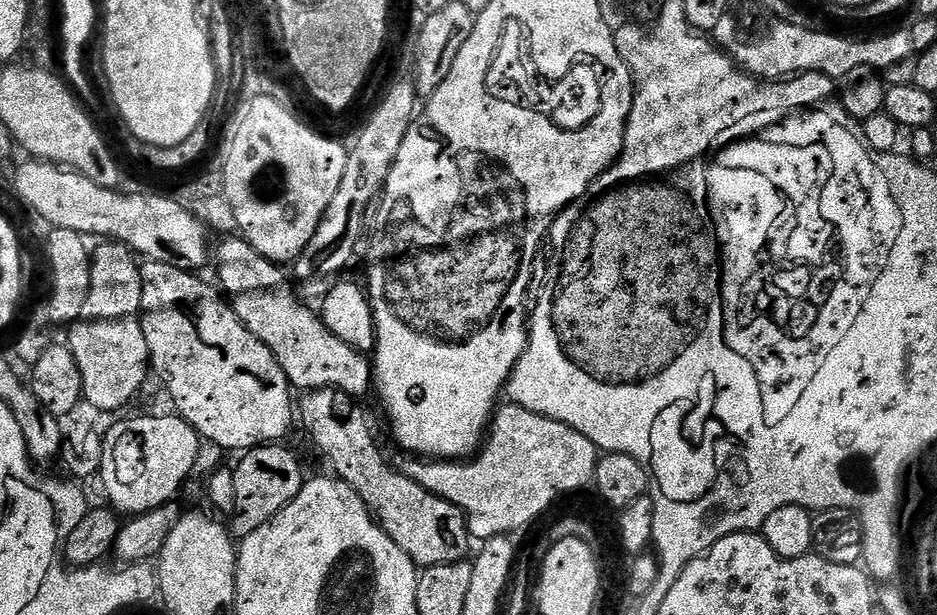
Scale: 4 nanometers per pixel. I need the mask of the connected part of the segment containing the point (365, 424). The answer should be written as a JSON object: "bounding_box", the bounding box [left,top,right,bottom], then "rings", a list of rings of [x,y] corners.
{"bounding_box":[298,388,474,569],"rings":[[[317,388],[303,393],[304,401],[299,401],[298,416],[304,419],[304,428],[312,435],[312,440],[328,455],[328,460],[332,463],[331,471],[339,479],[347,484],[366,502],[371,508],[373,516],[380,521],[380,524],[387,529],[388,533],[402,550],[421,569],[430,566],[442,566],[443,564],[453,564],[459,560],[468,560],[473,551],[474,537],[468,531],[468,518],[458,506],[430,494],[418,482],[414,482],[410,477],[405,476],[399,467],[391,468],[388,460],[384,457],[382,449],[376,445],[376,436],[372,433],[372,424],[368,421],[368,416],[364,413],[363,403],[357,402],[347,392],[340,391],[339,388]]]}

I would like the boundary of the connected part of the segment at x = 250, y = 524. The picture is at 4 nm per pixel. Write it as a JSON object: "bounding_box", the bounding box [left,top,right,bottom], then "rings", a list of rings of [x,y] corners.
{"bounding_box":[230,443,306,537],"rings":[[[279,443],[265,444],[259,448],[250,448],[239,457],[240,465],[234,468],[234,498],[236,511],[231,517],[230,528],[237,537],[254,534],[258,526],[270,522],[274,514],[281,512],[302,490],[306,479],[300,460],[288,448],[280,448]]]}

